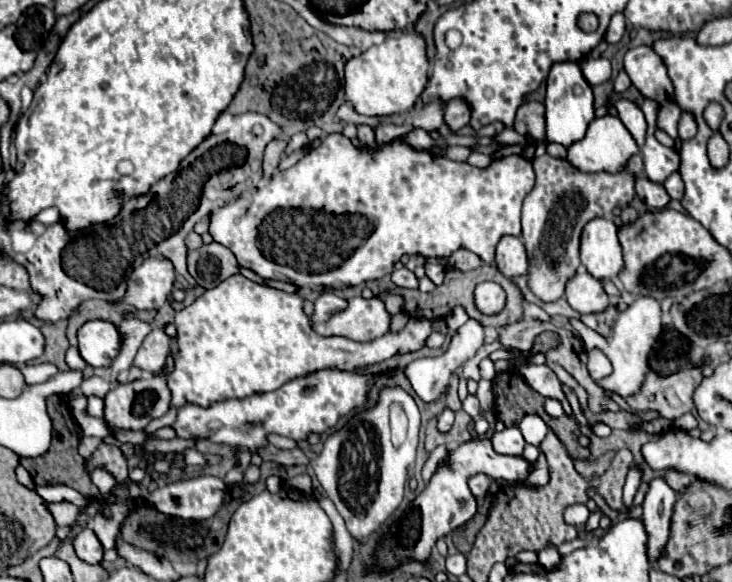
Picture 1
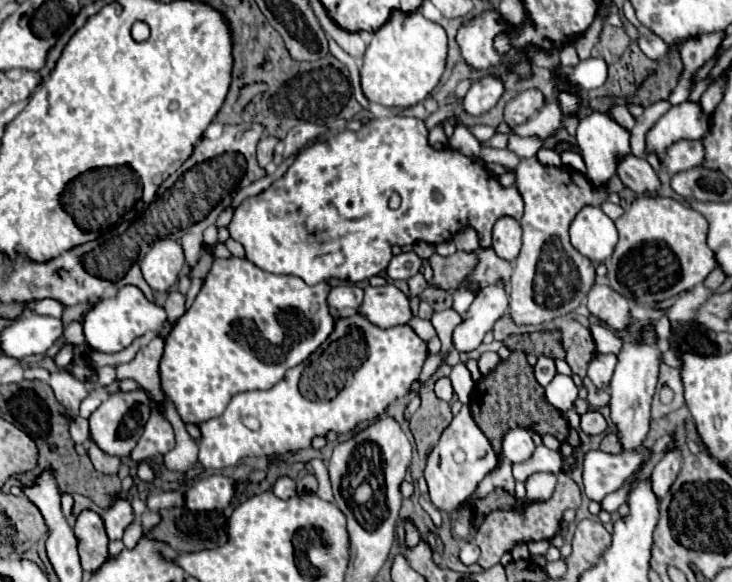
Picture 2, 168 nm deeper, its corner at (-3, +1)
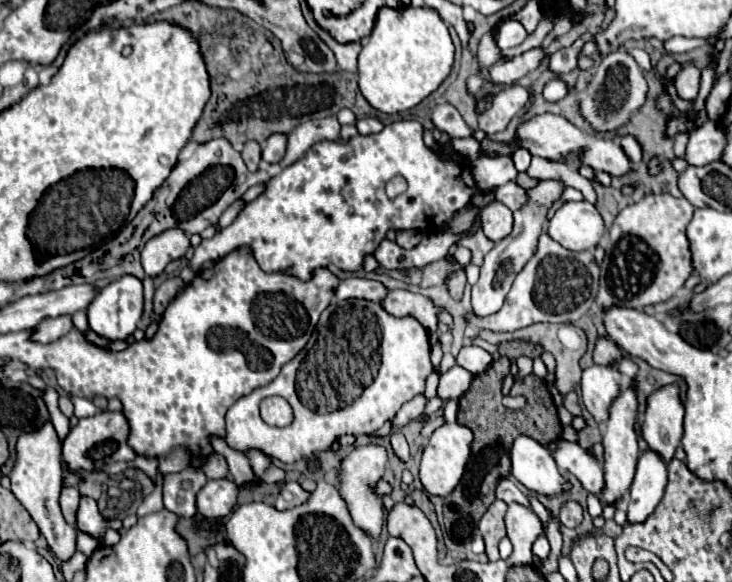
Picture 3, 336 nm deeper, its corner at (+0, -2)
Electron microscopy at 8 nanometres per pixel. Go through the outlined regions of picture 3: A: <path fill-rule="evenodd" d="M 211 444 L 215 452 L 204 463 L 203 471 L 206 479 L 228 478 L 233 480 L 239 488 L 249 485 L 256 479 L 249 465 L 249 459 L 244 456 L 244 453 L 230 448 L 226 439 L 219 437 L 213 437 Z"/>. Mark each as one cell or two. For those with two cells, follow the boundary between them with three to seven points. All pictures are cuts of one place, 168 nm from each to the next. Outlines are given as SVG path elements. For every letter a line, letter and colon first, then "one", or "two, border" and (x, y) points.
A: two, border (215, 453), (218, 453), (225, 460), (228, 467), (228, 477)

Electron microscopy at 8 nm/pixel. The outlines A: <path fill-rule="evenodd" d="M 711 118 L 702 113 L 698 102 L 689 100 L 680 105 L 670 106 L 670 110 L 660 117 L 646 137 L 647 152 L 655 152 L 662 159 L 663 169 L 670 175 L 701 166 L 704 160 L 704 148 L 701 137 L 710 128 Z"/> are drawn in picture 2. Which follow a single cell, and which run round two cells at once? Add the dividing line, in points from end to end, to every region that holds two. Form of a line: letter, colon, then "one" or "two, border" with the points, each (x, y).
A: two, border (700, 140), (680, 139), (659, 154)

